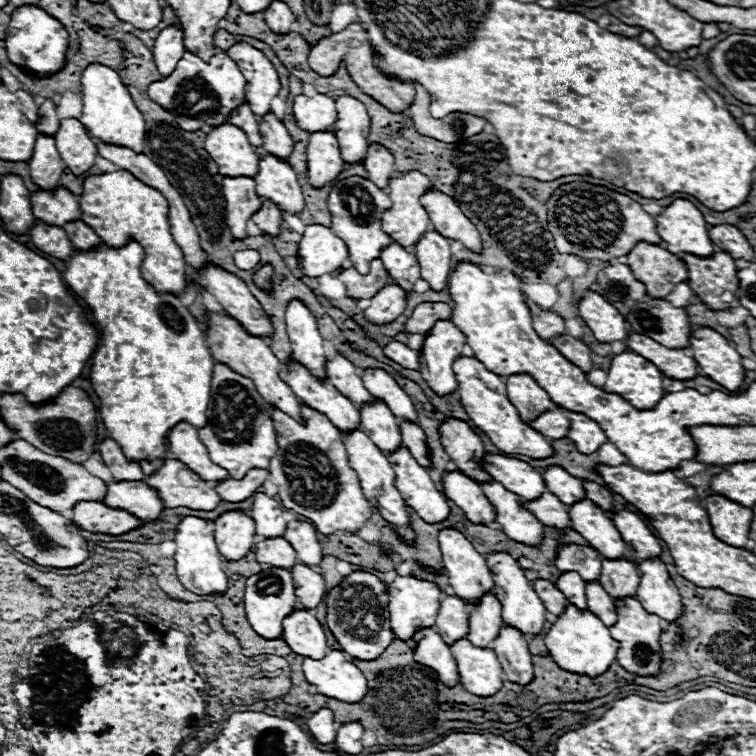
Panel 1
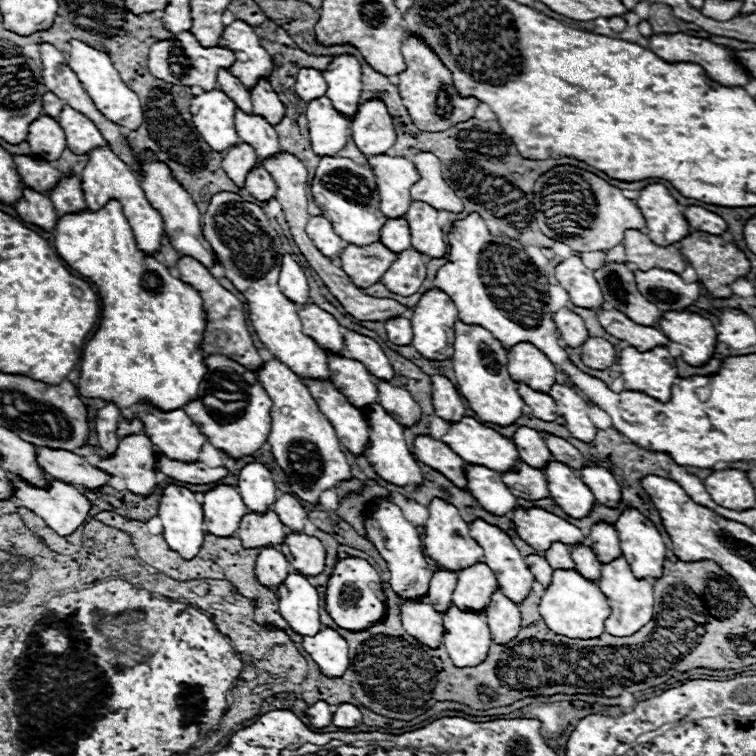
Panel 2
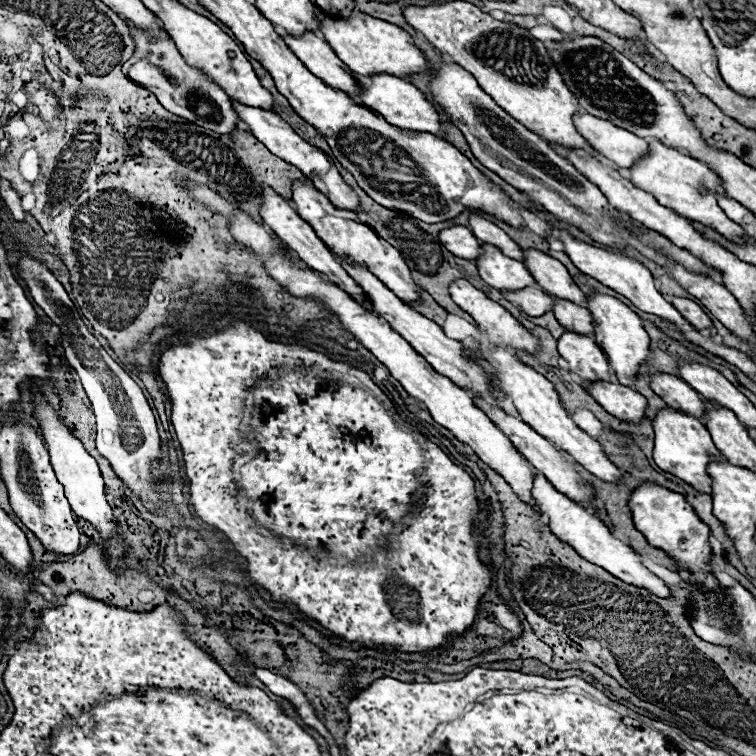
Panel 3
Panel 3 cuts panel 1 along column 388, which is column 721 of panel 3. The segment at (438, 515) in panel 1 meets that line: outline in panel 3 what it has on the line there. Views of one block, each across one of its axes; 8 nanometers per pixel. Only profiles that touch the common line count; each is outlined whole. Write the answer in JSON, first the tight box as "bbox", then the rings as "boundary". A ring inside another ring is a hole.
{"bbox":[652,406,724,494],"boundary":[[[666,406],[656,414],[652,420],[654,432],[656,432],[656,444],[654,444],[654,462],[664,470],[686,484],[690,484],[696,492],[700,494],[710,494],[712,492],[712,478],[708,476],[708,464],[724,460],[720,450],[714,446],[710,432],[702,422],[698,422],[692,416],[686,416],[682,412],[676,412],[674,408]]]}

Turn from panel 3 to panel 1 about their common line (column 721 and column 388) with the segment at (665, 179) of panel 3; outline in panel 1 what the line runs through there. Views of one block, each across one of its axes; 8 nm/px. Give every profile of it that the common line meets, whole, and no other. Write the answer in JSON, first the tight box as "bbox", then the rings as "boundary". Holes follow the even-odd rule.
{"bbox":[382,170,432,248],"boundary":[[[412,170],[412,172],[404,172],[400,178],[390,178],[388,180],[388,188],[390,188],[388,196],[392,200],[392,208],[388,208],[384,212],[382,228],[384,228],[384,232],[388,232],[392,236],[392,240],[396,240],[398,244],[410,248],[410,246],[414,246],[420,240],[420,236],[426,230],[432,228],[430,218],[428,218],[426,210],[420,206],[420,200],[418,200],[430,188],[430,180],[422,172]]]}

